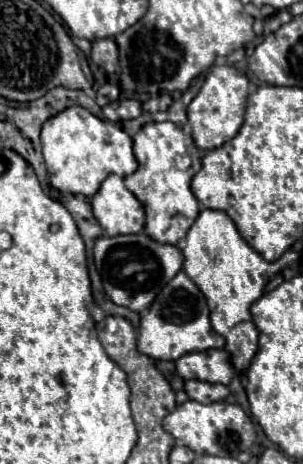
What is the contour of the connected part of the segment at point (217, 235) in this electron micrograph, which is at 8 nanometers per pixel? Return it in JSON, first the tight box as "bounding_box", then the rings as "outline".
{"bounding_box":[183,210,279,372],"outline":[[[201,210],[185,240],[183,272],[187,272],[187,276],[191,276],[191,280],[195,280],[199,290],[205,294],[211,310],[211,326],[227,340],[225,350],[231,352],[235,368],[243,372],[255,356],[259,340],[259,332],[251,322],[251,306],[263,294],[267,272],[279,272],[279,266],[277,262],[267,262],[259,252],[255,252],[223,210]]]}

